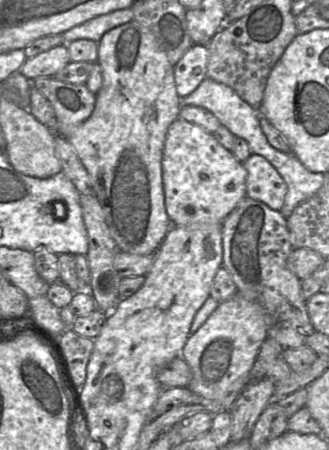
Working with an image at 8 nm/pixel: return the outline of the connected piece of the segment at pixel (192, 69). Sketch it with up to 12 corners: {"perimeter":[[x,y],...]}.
{"perimeter":[[194,44],[174,65],[181,99],[207,77],[207,46]]}

